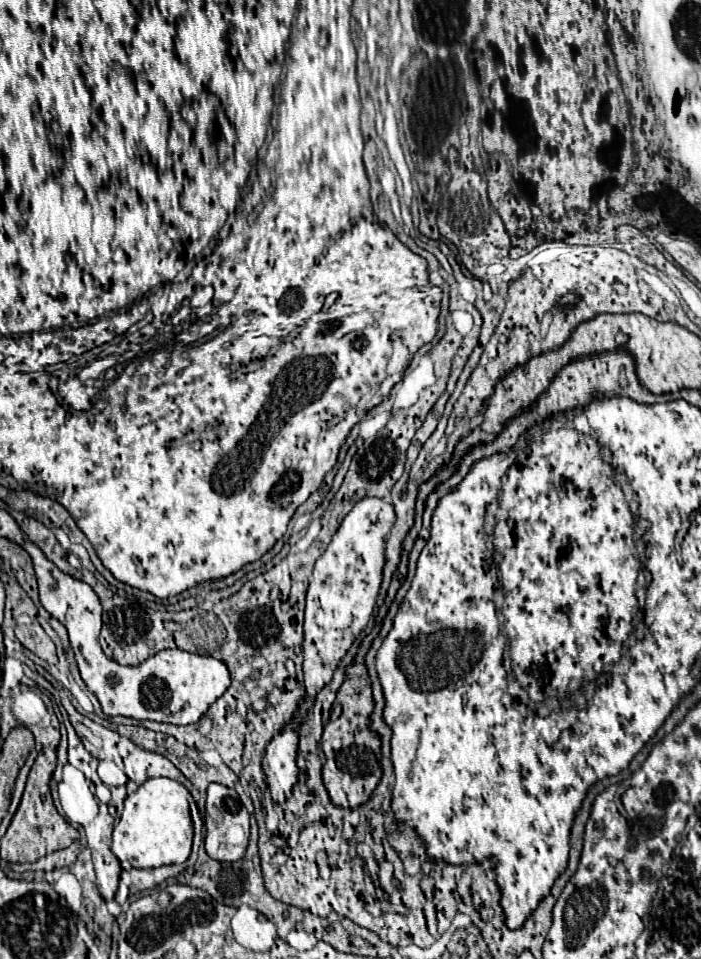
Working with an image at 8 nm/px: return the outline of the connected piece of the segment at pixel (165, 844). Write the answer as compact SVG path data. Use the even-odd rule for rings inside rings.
M167 777L145 781L135 793L127 795L119 823L113 829L111 851L131 863L131 867L149 869L183 863L191 855L193 825L189 810L191 795L181 783ZM121 851L121 853L119 853Z

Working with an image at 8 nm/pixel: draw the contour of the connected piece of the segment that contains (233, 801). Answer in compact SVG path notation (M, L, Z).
M211 783L207 787L207 803L205 803L205 849L211 859L217 861L237 861L245 855L249 841L249 813L243 807L235 789L229 789L219 783Z

